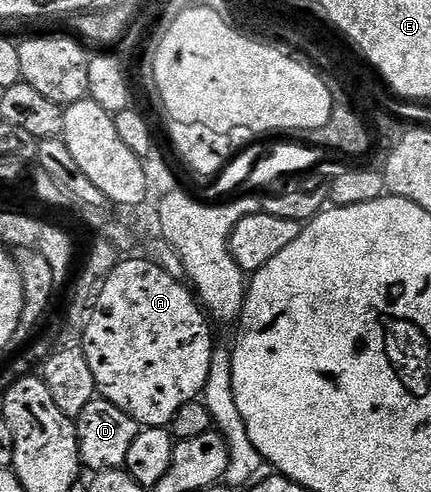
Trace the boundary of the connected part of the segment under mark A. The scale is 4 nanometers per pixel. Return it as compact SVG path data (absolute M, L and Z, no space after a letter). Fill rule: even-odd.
M148 257L145 258L129 258L126 262L125 259L118 261L115 269L107 276L107 280L97 297L97 303L93 305L93 312L84 323L84 326L86 326L83 349L87 356L87 364L91 364L91 376L95 376L97 394L100 397L106 398L111 404L115 404L115 408L123 408L123 412L127 412L127 416L131 416L136 420L138 427L168 427L173 421L175 412L179 412L179 408L183 408L183 404L196 402L202 397L205 385L209 379L209 373L211 372L211 360L213 359L215 341L213 342L213 334L209 331L210 319L207 317L200 301L195 297L194 291L181 278L171 276L156 262Z

